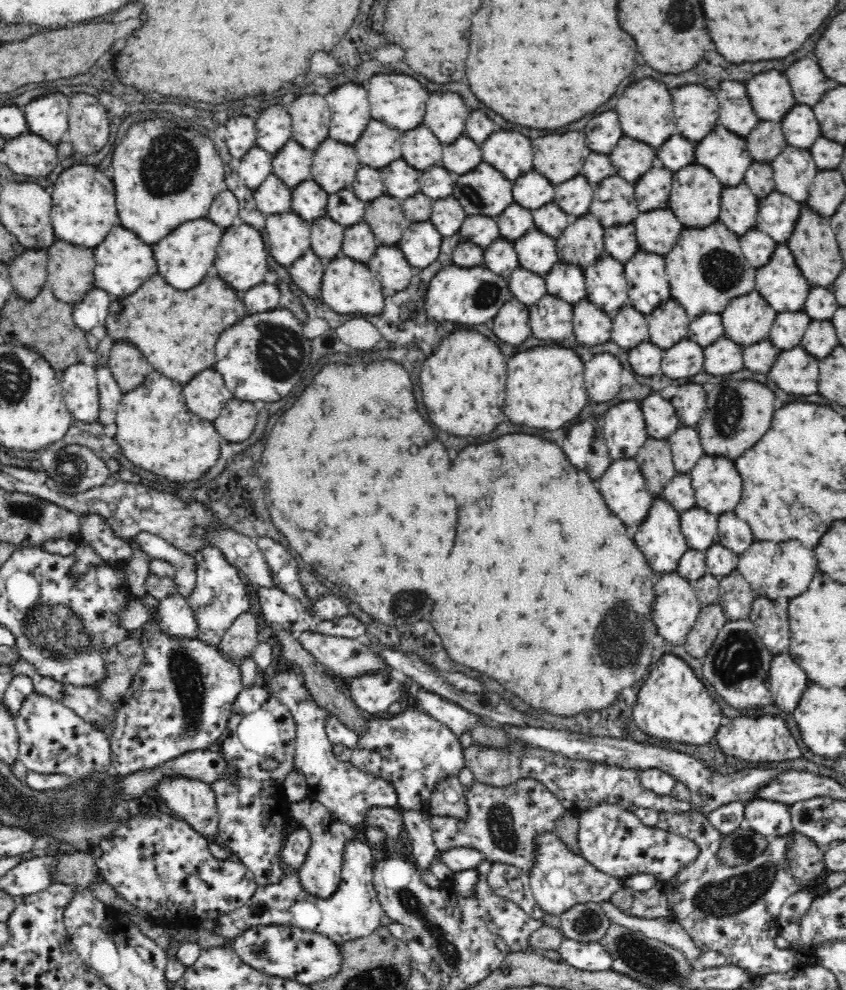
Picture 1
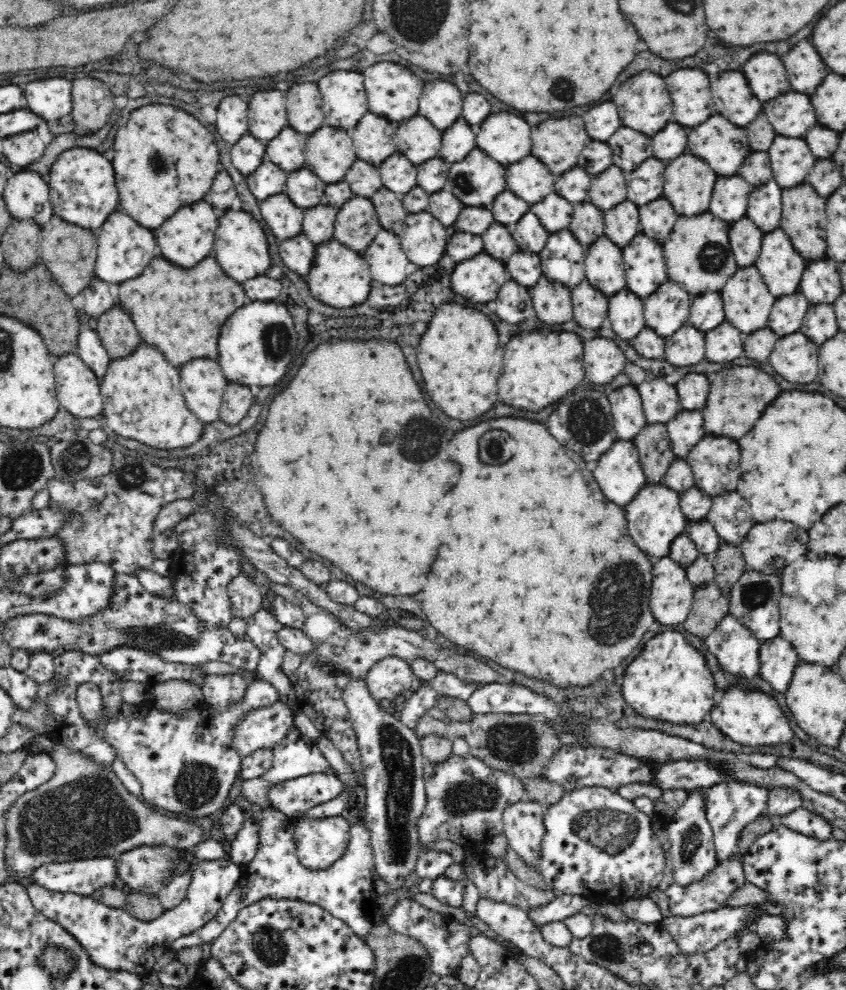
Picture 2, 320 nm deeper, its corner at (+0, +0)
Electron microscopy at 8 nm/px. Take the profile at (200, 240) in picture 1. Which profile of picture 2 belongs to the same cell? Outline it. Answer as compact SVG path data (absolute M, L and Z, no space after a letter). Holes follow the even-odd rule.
M206 202L192 204L192 208L180 208L180 212L176 212L176 216L172 216L172 220L164 224L164 228L154 232L156 242L162 250L162 256L180 268L186 268L186 270L194 268L206 256L210 256L210 250L214 244L214 232L218 228L220 218L222 214L218 212L218 209L210 208Z

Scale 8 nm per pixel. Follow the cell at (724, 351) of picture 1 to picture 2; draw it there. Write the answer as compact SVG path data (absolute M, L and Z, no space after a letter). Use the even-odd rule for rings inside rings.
M724 321L718 328L705 334L705 358L712 362L728 362L744 356L742 336L732 328L730 323Z

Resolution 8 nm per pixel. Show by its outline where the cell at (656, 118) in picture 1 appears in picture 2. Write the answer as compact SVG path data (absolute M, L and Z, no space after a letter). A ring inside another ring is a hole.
M640 72L638 76L628 78L612 96L612 102L618 106L618 114L622 124L626 124L632 130L644 132L646 136L654 136L660 130L664 130L664 124L674 122L674 106L670 102L664 78L660 78L654 72Z

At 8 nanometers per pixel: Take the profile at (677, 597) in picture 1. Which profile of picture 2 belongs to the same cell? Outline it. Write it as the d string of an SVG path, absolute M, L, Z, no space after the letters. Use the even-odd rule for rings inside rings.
M669 556L660 558L654 566L651 566L653 574L649 609L656 622L664 626L678 626L682 624L690 614L694 602L695 587L689 581L687 572Z

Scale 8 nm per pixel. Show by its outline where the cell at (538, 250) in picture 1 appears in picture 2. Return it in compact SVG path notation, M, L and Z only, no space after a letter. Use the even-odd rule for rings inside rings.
M532 212L524 214L524 218L520 220L520 224L512 226L512 236L522 252L529 252L530 254L539 254L544 250L547 244L548 237L551 235L539 218Z

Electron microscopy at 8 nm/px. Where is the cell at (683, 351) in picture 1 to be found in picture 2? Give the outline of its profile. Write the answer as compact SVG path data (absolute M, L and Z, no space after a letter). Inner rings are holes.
M690 324L665 338L665 359L672 366L692 366L705 358L705 334Z

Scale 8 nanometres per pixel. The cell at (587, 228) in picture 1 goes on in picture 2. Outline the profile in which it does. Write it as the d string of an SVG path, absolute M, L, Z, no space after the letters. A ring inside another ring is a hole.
M589 200L573 203L573 215L568 226L576 240L587 250L597 238L605 236L603 229L603 211Z

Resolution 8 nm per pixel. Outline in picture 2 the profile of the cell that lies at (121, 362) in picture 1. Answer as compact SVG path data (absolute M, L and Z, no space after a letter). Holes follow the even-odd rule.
M116 305L99 320L96 330L110 361L126 359L142 344L132 320Z

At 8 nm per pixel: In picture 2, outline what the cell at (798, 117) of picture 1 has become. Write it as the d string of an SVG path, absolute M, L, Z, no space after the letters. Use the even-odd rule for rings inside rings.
M788 92L772 108L764 108L778 134L788 138L804 138L812 126L816 126L816 114L810 106L810 98L798 92Z

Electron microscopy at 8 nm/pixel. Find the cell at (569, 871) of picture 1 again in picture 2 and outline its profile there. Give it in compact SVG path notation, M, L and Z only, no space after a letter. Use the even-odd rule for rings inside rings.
M518 802L510 806L504 812L504 833L509 840L509 845L520 860L524 860L524 864L530 870L538 870L538 862L542 860L542 849L544 849L544 838L546 838L547 829L545 826L544 815L548 808L536 802Z

